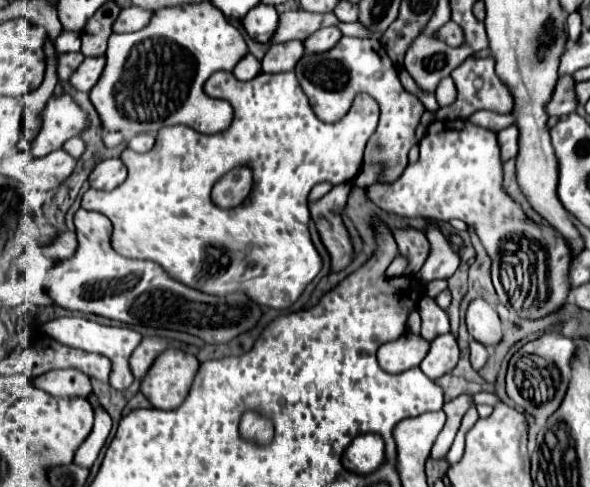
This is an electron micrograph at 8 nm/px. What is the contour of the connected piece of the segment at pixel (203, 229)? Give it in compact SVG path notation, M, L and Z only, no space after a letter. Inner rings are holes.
M215 72L205 82L205 92L209 96L223 98L233 106L233 120L223 134L219 132L215 136L207 136L183 124L161 128L155 146L149 152L137 154L125 150L121 154L129 168L129 176L121 186L117 186L111 192L99 192L95 188L89 188L83 194L81 206L85 210L101 212L113 222L111 246L125 258L153 260L171 278L199 292L225 296L229 294L229 290L243 290L249 300L255 300L261 306L277 310L289 308L321 270L321 256L317 254L307 228L311 220L307 196L308 201L312 202L333 188L331 182L323 180L355 178L363 164L363 148L377 128L379 106L371 96L359 94L353 100L353 106L347 112L347 116L343 116L343 120L335 124L319 122L319 118L309 106L305 92L301 90L295 78L295 72L259 74L249 82L237 80L231 72ZM241 165L253 169L255 184L251 194L243 204L231 210L215 206L211 202L213 184L227 170Z

